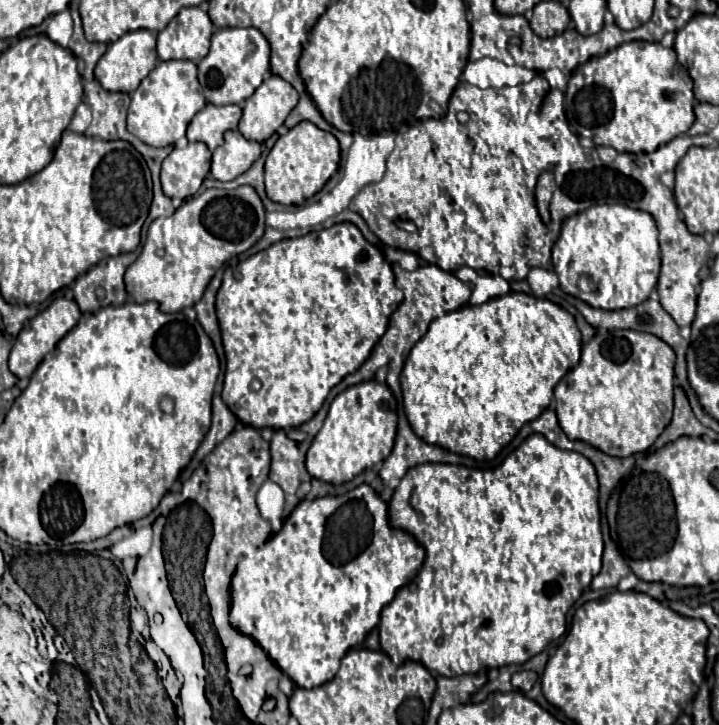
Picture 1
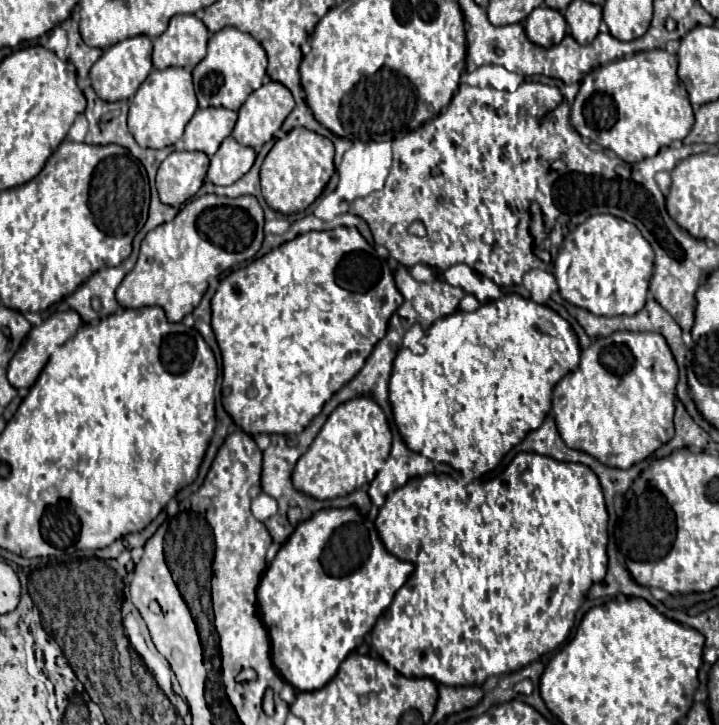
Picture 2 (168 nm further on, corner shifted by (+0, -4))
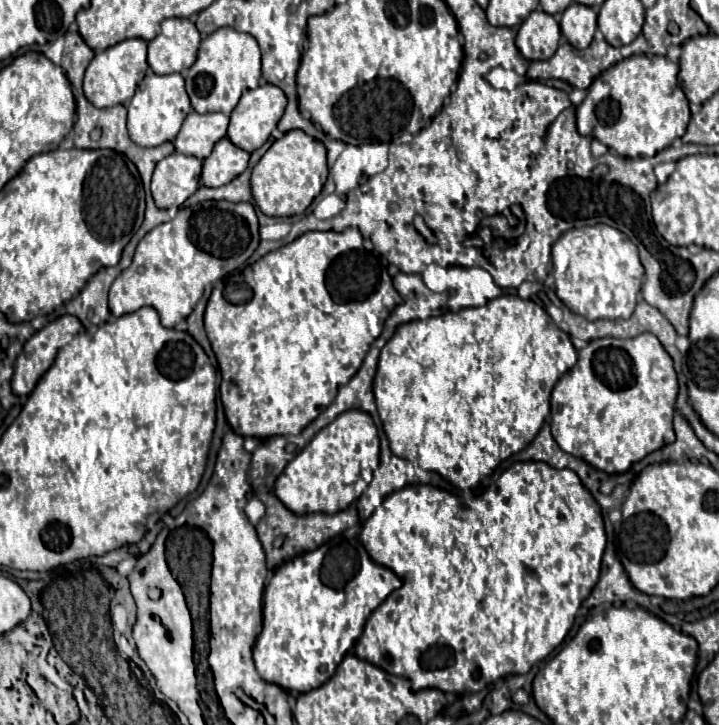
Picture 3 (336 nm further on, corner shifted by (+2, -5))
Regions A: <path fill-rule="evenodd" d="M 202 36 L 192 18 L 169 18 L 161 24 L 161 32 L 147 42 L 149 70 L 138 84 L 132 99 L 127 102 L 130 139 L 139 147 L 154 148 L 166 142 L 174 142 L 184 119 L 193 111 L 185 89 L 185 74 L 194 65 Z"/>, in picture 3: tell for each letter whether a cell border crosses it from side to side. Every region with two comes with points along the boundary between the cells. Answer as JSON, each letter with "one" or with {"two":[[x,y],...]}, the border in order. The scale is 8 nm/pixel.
{"A":{"two":[[149,70],[159,74],[180,72],[183,75]]}}

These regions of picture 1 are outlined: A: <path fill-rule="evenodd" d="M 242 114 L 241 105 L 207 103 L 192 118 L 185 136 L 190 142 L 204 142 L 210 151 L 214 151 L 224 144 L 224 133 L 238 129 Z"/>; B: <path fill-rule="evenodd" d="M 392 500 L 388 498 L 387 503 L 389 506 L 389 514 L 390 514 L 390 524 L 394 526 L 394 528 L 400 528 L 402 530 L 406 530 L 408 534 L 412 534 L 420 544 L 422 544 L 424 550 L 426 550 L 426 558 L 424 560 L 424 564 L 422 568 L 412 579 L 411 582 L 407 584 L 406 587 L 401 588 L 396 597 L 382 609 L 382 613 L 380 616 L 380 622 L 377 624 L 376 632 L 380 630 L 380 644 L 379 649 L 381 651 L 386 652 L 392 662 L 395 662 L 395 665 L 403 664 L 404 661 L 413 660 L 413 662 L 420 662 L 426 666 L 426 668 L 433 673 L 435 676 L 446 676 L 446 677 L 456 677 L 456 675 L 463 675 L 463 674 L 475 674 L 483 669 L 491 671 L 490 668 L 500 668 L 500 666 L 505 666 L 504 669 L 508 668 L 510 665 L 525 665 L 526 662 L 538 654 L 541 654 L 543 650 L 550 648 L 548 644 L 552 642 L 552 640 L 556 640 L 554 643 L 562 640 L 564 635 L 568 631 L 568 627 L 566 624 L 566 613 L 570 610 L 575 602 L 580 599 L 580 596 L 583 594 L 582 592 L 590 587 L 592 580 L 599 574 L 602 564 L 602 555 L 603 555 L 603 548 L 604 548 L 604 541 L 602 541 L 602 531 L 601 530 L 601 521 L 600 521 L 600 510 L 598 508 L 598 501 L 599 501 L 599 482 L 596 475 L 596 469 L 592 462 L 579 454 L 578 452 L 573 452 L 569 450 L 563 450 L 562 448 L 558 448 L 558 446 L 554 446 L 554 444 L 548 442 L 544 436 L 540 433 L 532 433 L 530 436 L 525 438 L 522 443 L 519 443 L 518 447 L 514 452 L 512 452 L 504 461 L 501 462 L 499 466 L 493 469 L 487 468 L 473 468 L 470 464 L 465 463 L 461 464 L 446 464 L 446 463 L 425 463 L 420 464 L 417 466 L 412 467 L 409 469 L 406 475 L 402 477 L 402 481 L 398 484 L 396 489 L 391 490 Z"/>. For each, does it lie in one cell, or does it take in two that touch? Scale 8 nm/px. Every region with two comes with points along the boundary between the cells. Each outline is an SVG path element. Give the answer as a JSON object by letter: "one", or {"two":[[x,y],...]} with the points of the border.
{"A":"one","B":"one"}

